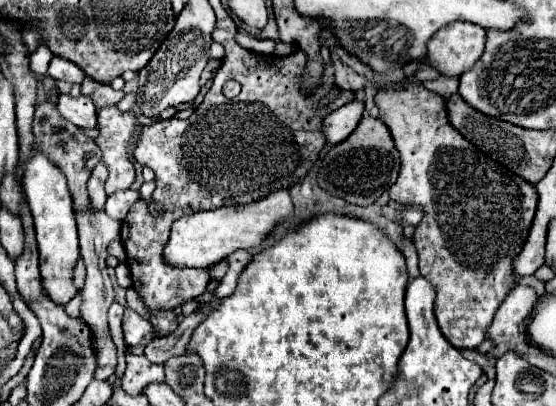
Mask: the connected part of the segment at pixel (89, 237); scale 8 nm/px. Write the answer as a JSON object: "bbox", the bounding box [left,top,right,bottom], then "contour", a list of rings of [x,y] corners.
{"bbox":[74,206,120,380],"contour":[[[90,206],[90,210],[86,210],[86,214],[78,214],[78,210],[74,208],[76,214],[76,222],[78,222],[78,234],[80,234],[80,254],[86,266],[86,282],[80,290],[80,298],[82,298],[82,306],[80,306],[80,318],[90,326],[92,338],[94,340],[94,354],[98,354],[96,360],[96,372],[94,372],[94,380],[106,380],[114,374],[116,370],[116,346],[112,342],[110,330],[108,330],[108,308],[114,302],[114,290],[112,290],[112,282],[110,276],[106,272],[106,258],[108,258],[108,244],[116,238],[120,238],[120,220],[110,218],[104,210],[94,210]]]}

